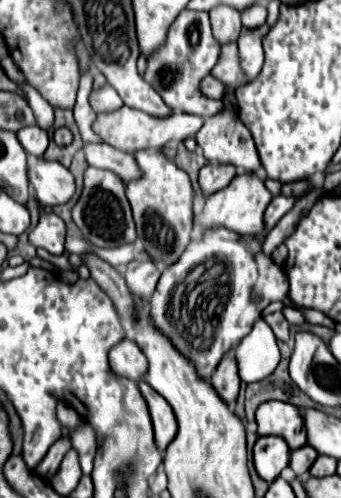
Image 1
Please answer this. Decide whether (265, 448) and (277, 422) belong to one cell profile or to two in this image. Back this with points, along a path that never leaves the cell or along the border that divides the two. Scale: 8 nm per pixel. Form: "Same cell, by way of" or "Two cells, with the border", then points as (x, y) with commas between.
Two cells, with the border (260, 436), (278, 436), (284, 438), (285, 442), (288, 443), (288, 447), (291, 447), (291, 451)

